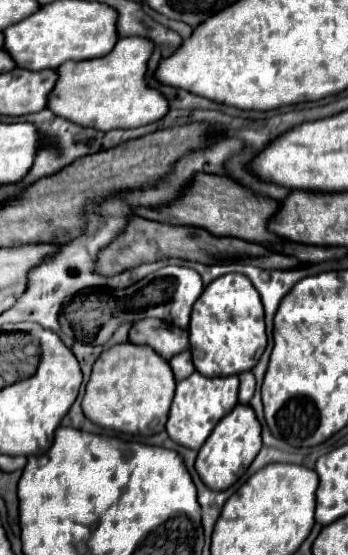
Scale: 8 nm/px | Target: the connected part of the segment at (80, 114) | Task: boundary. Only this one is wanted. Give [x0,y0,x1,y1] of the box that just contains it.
[49,37,169,131]

